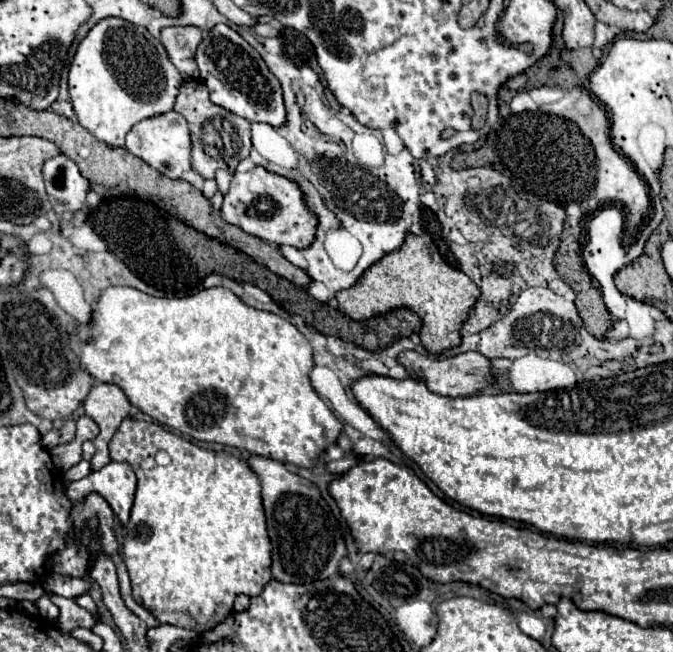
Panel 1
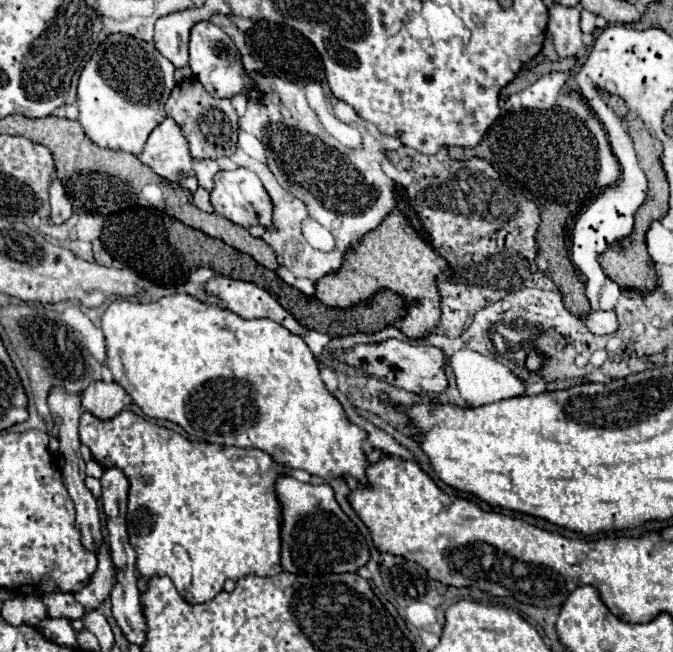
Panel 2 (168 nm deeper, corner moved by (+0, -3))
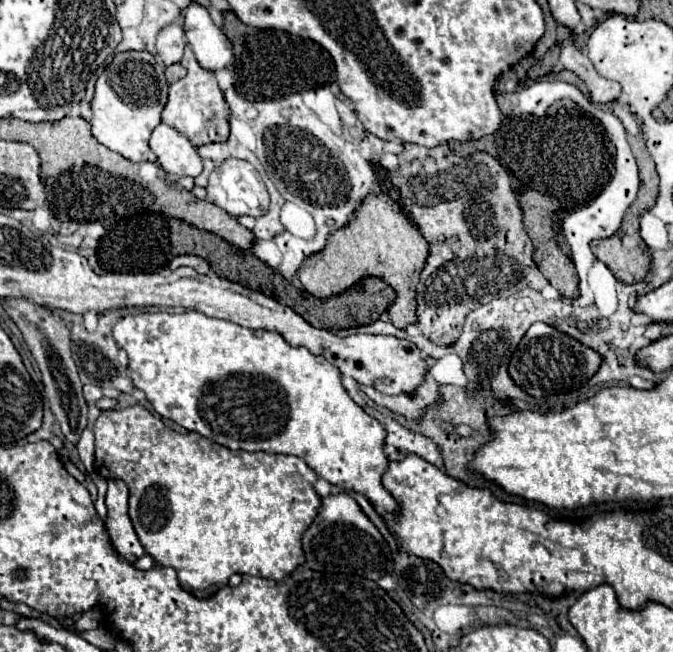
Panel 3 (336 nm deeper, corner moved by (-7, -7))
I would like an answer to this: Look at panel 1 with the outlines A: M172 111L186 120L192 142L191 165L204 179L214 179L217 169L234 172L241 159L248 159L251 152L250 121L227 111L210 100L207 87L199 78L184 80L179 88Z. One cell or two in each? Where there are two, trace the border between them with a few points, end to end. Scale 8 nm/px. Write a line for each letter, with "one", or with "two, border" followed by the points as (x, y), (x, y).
A: one

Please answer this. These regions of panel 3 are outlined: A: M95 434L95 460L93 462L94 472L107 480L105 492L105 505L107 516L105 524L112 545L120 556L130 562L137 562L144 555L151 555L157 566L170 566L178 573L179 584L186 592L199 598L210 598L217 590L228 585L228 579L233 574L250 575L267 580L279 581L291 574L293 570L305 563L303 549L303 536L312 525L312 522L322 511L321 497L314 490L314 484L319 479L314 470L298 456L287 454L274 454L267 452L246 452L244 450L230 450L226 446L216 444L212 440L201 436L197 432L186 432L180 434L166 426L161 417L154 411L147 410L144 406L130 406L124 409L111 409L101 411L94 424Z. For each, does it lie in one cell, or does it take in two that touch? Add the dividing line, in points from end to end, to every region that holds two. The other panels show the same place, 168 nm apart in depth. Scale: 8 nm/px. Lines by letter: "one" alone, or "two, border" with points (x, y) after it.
A: two, border (107, 480), (118, 478), (125, 483), (128, 491), (128, 514), (133, 530), (146, 553)

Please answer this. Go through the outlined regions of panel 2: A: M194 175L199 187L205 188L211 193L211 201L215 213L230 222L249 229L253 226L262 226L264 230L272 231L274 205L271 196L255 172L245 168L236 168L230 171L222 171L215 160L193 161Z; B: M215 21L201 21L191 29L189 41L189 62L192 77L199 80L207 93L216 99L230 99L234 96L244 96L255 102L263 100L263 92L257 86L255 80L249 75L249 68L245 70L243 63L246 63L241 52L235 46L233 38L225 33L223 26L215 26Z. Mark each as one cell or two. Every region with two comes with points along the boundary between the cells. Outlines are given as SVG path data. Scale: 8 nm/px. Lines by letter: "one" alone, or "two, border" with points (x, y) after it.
A: two, border (222, 171), (214, 177), (214, 187), (209, 192)
B: one

